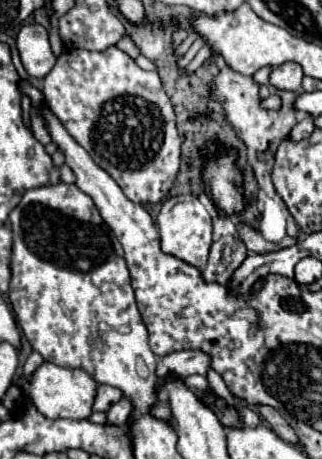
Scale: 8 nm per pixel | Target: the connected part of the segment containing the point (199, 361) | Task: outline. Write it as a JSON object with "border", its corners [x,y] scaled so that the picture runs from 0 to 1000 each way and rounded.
{"border":[[[568,763],[506,776],[488,793],[488,858],[506,850],[506,824],[519,824],[519,806],[543,806],[556,824],[593,815],[637,815],[649,806],[649,776],[618,763]]]}

